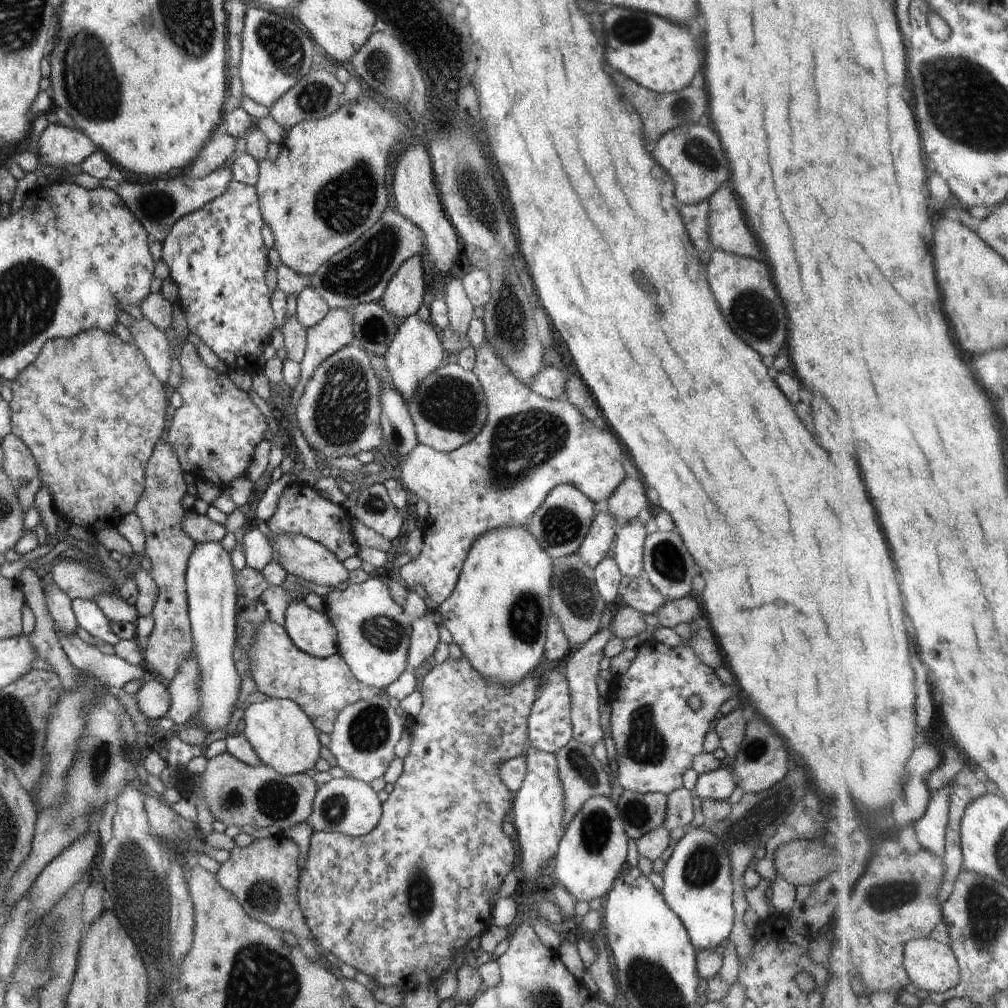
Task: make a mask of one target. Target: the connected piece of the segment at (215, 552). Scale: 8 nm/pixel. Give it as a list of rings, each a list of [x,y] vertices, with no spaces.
[[[210,541],[196,544],[189,556],[185,572],[191,635],[201,670],[199,684],[201,707],[195,724],[207,732],[224,730],[224,728],[227,732],[226,726],[230,722],[232,708],[240,690],[241,678],[233,661],[238,613],[234,571],[231,554],[222,547],[220,541]]]

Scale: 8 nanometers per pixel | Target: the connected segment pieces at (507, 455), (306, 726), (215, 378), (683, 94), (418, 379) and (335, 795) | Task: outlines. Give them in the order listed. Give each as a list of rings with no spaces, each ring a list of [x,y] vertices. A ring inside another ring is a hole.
[[[485,343],[475,349],[476,363],[473,371],[483,388],[488,416],[484,428],[465,445],[449,453],[434,450],[418,443],[397,464],[402,470],[403,486],[426,500],[429,514],[422,527],[424,535],[421,553],[404,568],[400,576],[408,589],[415,584],[424,586],[432,607],[440,606],[455,589],[464,559],[472,541],[488,529],[508,525],[528,525],[529,519],[556,486],[569,484],[580,489],[593,503],[608,500],[626,478],[622,465],[622,448],[612,434],[602,432],[586,420],[562,395],[556,400],[545,399],[522,384],[500,360],[492,345]]]
[[[267,698],[261,703],[252,703],[244,710],[243,735],[262,763],[281,775],[297,775],[315,768],[319,758],[320,741],[318,731],[308,715],[290,699]]]
[[[189,341],[181,348],[178,360],[182,367],[182,380],[176,391],[182,396],[183,403],[176,409],[170,422],[168,443],[175,450],[184,474],[191,473],[196,480],[211,482],[225,490],[235,478],[246,477],[256,445],[263,439],[264,432],[268,429],[268,422],[250,395],[238,389],[227,374],[219,374],[216,370],[206,367],[197,349]]]
[[[608,66],[608,74],[616,80],[616,84],[622,88],[624,96],[628,96],[628,100],[632,100],[634,108],[640,112],[640,118],[644,120],[644,128],[646,128],[646,136],[648,136],[650,144],[660,140],[662,134],[667,134],[668,131],[683,127],[685,124],[712,126],[710,112],[708,112],[708,94],[704,88],[687,86],[672,94],[659,93],[644,87],[640,88],[640,84],[636,84],[628,76],[622,76],[620,72],[616,72],[616,68]]]
[[[416,314],[400,322],[398,332],[385,352],[384,358],[385,368],[392,376],[393,386],[406,402],[416,394],[419,384],[443,365],[442,359],[446,358],[446,352],[442,348],[440,333],[431,323],[420,320]]]
[[[333,778],[317,788],[312,814],[307,824],[313,832],[342,833],[347,837],[363,837],[378,826],[382,805],[377,792],[368,783],[354,778]]]

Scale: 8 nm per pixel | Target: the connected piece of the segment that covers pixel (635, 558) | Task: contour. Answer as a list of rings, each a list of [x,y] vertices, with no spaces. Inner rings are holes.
[[[638,518],[621,525],[616,536],[613,559],[622,576],[643,575],[643,544],[646,538],[645,525]]]

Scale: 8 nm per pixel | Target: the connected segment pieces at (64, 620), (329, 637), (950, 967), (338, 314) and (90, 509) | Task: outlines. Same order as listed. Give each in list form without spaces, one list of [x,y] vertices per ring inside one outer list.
[[[40,579],[41,586],[43,588],[44,598],[46,606],[48,607],[49,613],[53,618],[54,623],[58,623],[58,626],[67,633],[76,633],[77,618],[75,617],[74,611],[71,607],[71,598],[68,598],[62,590],[60,590],[59,585],[56,583],[42,583]]]
[[[294,599],[285,610],[287,635],[296,648],[319,659],[338,653],[336,629],[325,612],[309,607],[302,599]]]
[[[934,937],[914,939],[907,944],[905,959],[911,980],[918,989],[930,993],[945,993],[955,989],[961,983],[961,964],[951,944],[944,944]]]
[[[329,309],[328,314],[313,327],[306,329],[307,347],[304,358],[299,363],[301,377],[299,388],[304,388],[312,373],[335,352],[352,344],[353,333],[352,315],[347,309]]]
[[[102,329],[82,331],[70,338],[47,340],[42,345],[36,360],[20,371],[13,381],[9,381],[8,387],[13,394],[12,400],[8,403],[11,410],[11,433],[23,440],[33,454],[36,466],[39,468],[41,486],[48,488],[52,496],[52,506],[58,518],[63,518],[70,527],[80,526],[94,534],[104,529],[114,529],[127,514],[135,512],[135,506],[145,489],[145,466],[154,452],[155,444],[160,442],[160,436],[164,434],[164,428],[166,428],[164,416],[166,416],[168,400],[164,383],[156,378],[148,366],[146,357],[134,343],[122,341],[116,333],[107,333]]]

